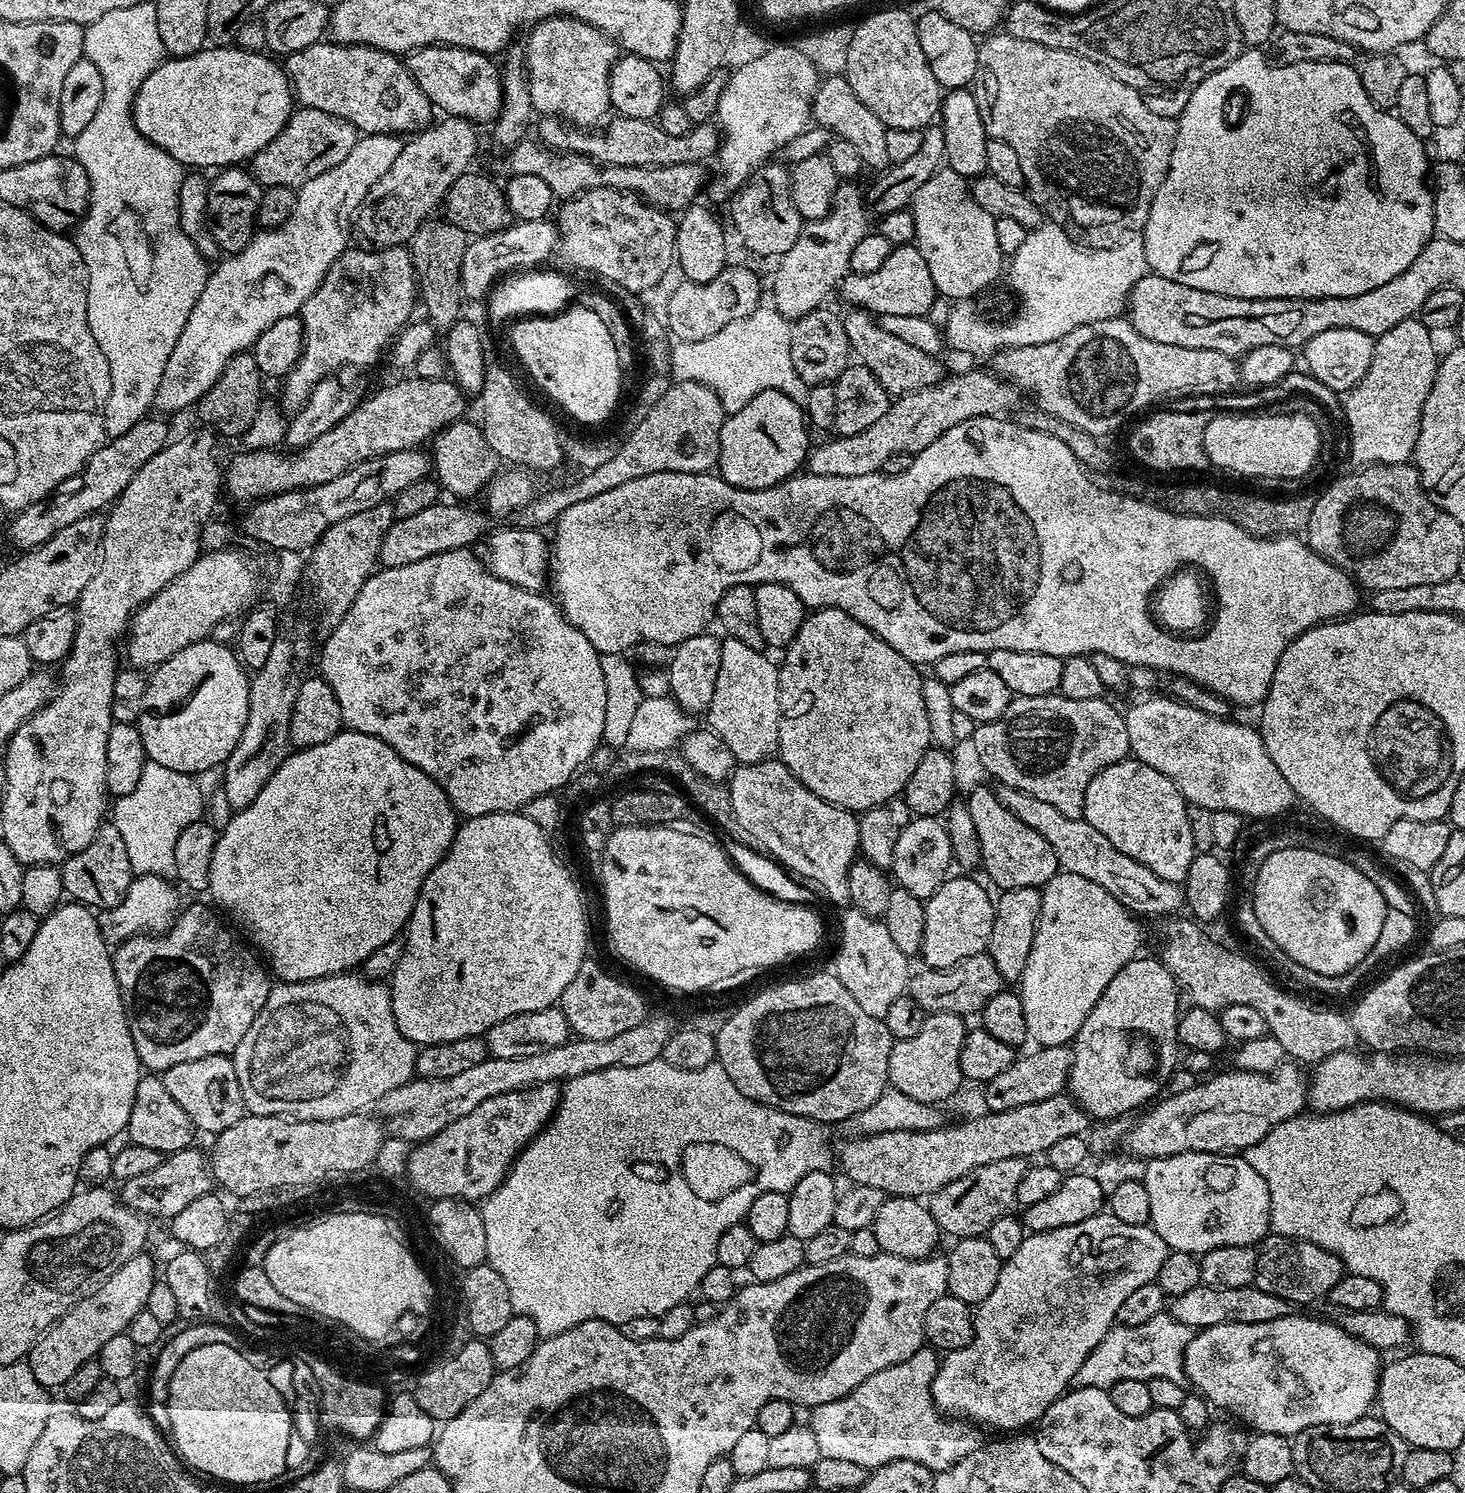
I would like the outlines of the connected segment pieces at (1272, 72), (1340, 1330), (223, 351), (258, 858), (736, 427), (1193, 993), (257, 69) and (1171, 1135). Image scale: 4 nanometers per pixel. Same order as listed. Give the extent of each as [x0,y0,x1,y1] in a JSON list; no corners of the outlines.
[[1142,46,1434,300],[1184,1314,1382,1438],[152,135,401,412],[208,730,458,984],[718,390,810,490],[1158,918,1357,1066],[132,46,294,170],[1122,1062,1310,1162]]

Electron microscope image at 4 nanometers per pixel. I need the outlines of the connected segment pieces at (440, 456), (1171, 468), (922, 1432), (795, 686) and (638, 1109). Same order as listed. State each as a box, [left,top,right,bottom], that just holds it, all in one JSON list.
[[430,418,502,502],[1128,410,1210,472],[810,1346,981,1474],[778,608,932,814],[479,1058,829,1338]]

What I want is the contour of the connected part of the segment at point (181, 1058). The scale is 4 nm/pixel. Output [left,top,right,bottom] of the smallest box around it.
[112,904,274,1074]

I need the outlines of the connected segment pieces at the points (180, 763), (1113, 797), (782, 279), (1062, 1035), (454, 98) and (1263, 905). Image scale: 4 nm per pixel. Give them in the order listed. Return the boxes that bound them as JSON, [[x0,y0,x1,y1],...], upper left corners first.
[[138,638,250,774],[1082,760,1198,885],[772,182,870,322],[1018,870,1140,1048],[407,44,504,126],[1252,846,1388,976]]

